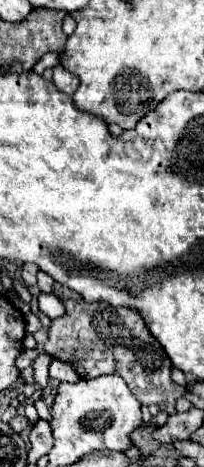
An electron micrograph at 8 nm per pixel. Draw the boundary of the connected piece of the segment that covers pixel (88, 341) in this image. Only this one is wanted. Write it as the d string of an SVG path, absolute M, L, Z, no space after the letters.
M54 284L52 290L62 304L66 306L66 314L62 318L52 320L48 330L48 342L38 346L36 350L22 350L20 360L24 366L30 366L38 354L50 354L56 360L62 360L78 372L80 378L96 378L102 374L118 374L126 380L132 394L138 398L142 406L156 404L168 416L172 416L176 398L184 396L186 388L172 382L170 368L172 362L160 350L156 338L152 338L144 318L132 308L114 308L104 302L88 304L80 298L80 294L68 290L64 284Z

